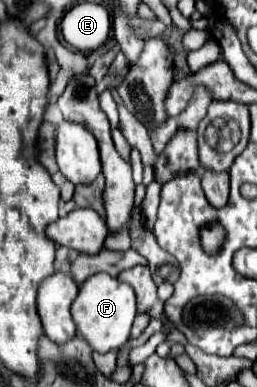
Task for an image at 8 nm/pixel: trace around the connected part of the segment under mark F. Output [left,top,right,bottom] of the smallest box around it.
[72,274,136,354]

